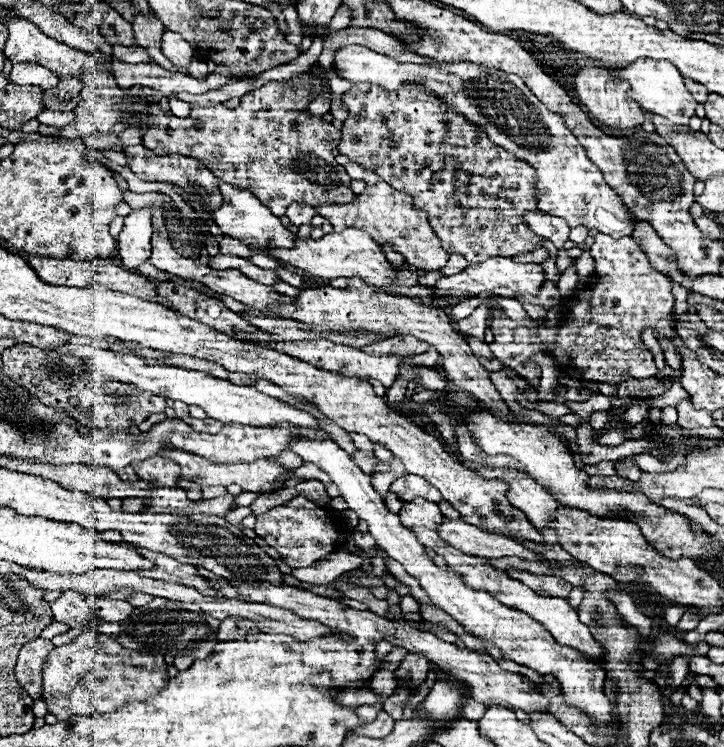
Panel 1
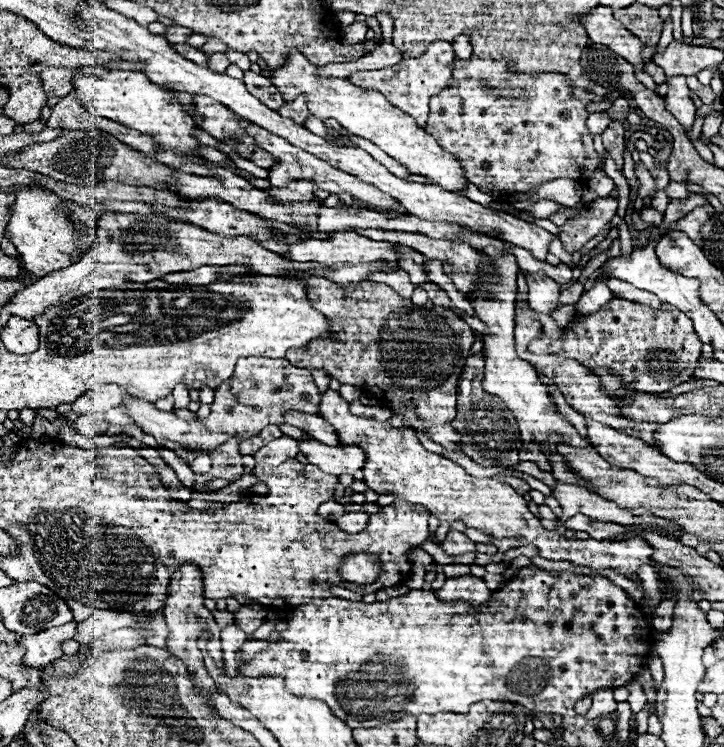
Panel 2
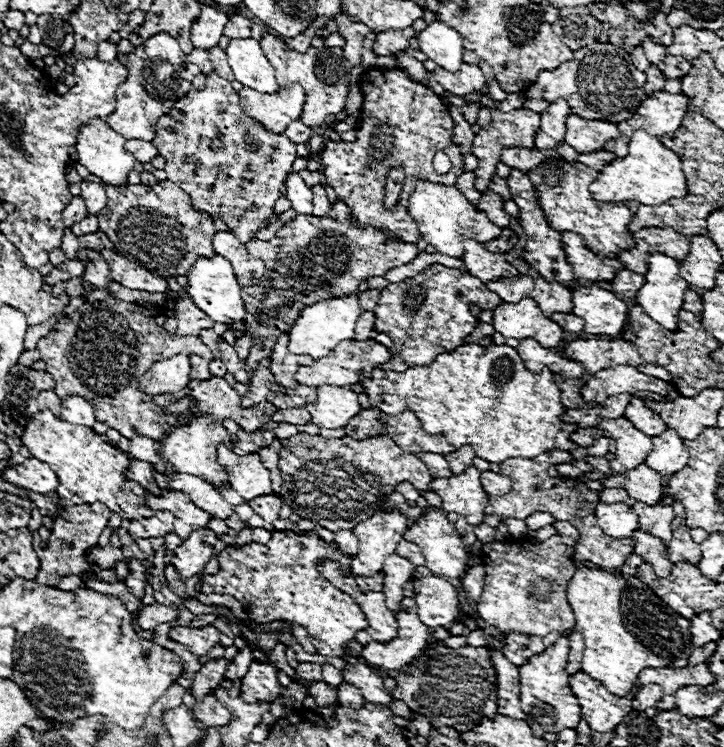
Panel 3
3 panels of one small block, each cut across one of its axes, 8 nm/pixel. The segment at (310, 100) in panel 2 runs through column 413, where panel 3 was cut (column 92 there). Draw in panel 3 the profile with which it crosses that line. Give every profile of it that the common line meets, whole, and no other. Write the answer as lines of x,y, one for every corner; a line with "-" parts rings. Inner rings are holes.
92,118
88,124
82,124
78,128
78,138
76,138
76,150
78,150
78,162
86,166
94,176
102,178
104,184
126,184
128,174
132,172
132,166
136,158
124,150
124,138
108,128
104,118

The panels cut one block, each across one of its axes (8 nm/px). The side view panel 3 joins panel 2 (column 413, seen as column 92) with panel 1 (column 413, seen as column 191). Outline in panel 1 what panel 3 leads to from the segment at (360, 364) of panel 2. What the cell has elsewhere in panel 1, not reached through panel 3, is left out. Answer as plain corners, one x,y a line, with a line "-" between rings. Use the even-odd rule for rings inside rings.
392,336
384,340
374,340
372,344
364,346
364,352
372,354
398,354
398,356
414,356
424,354
428,350
428,344
422,340
416,340
414,336

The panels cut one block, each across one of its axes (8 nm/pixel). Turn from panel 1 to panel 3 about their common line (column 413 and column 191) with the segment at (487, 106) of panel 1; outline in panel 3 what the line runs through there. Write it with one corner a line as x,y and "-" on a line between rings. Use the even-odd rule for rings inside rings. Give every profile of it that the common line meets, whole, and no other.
160,32
152,36
150,40
146,40
142,46
136,46
134,52
122,56
120,62
128,68
128,80
120,84
116,92
116,112
106,116
106,122
112,130
120,132
126,140
136,138
136,140
152,142
154,124
158,122
162,114
168,114
166,112
168,104
164,102
180,100
190,90
192,78
200,74
200,70
198,66
186,60
186,54
180,50
178,42
166,32
-
162,106
164,106
164,112
162,112

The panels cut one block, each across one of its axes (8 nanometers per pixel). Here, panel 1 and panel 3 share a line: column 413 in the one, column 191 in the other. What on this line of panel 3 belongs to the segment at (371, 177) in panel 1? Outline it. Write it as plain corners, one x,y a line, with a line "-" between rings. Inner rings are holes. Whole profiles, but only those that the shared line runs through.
160,180
158,184
122,184
104,186
108,204
98,214
100,230
108,234
116,252
134,260
142,268
158,276
186,276
198,256
214,256
212,238
216,234
214,222
204,212
192,208
192,198
174,182
-
164,218
174,218
178,224
164,224

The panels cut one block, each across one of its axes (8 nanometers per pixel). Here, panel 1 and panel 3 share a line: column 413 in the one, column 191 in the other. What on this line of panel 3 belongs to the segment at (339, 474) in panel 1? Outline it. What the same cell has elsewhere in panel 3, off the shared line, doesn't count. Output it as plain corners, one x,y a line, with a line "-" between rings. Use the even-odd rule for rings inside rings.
198,528
196,532
192,532
192,536
188,540
184,540
174,550
172,564
176,566
176,570
182,576
182,580
202,572
206,562
212,558
212,548
214,548
216,538
218,536
214,534
214,530

